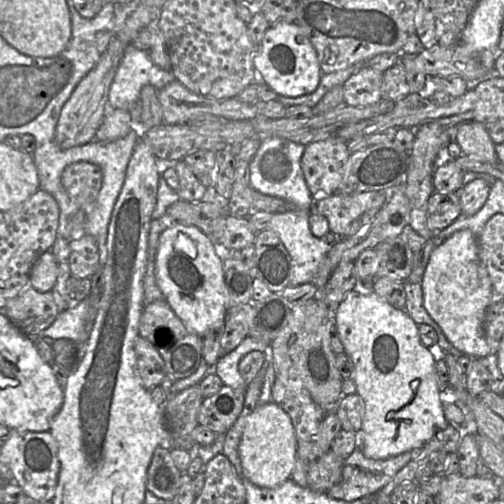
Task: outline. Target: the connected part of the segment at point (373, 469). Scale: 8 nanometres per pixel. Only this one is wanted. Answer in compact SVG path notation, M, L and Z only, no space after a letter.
M360 446L356 447L343 462L340 482L328 494L348 502L372 496L385 487L411 460L411 452L383 460L369 459Z

